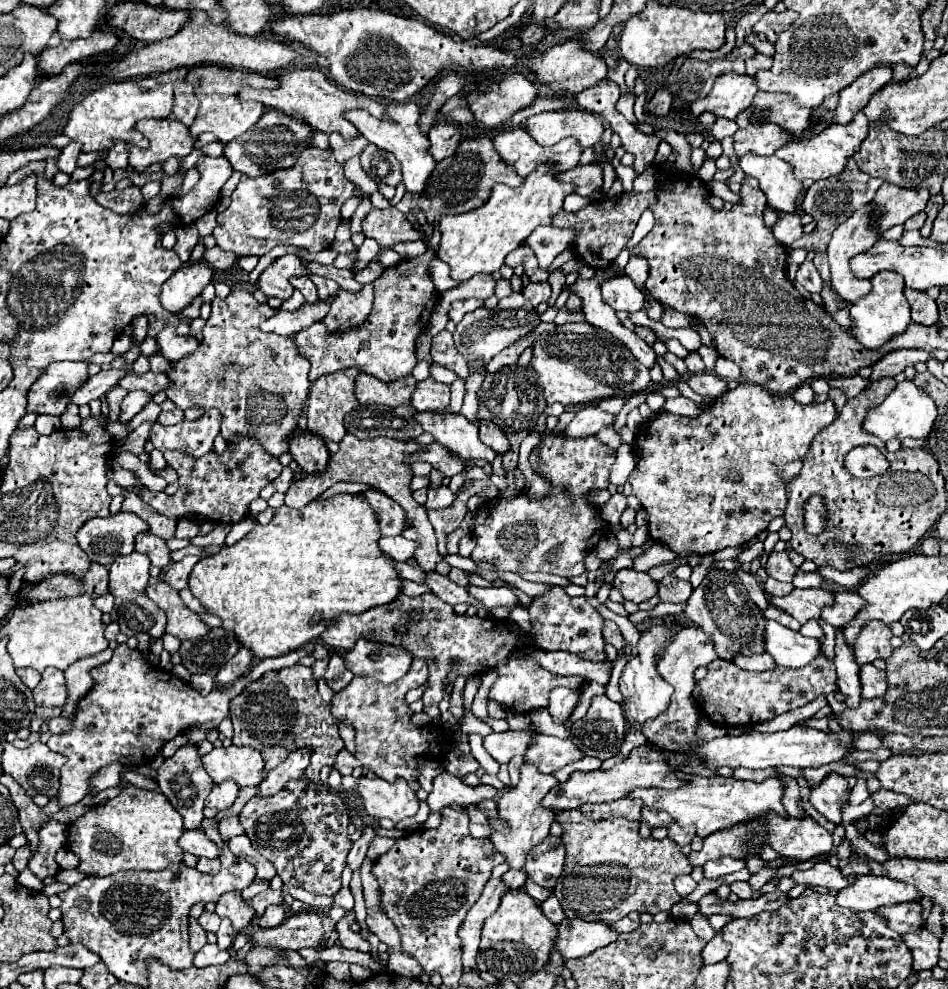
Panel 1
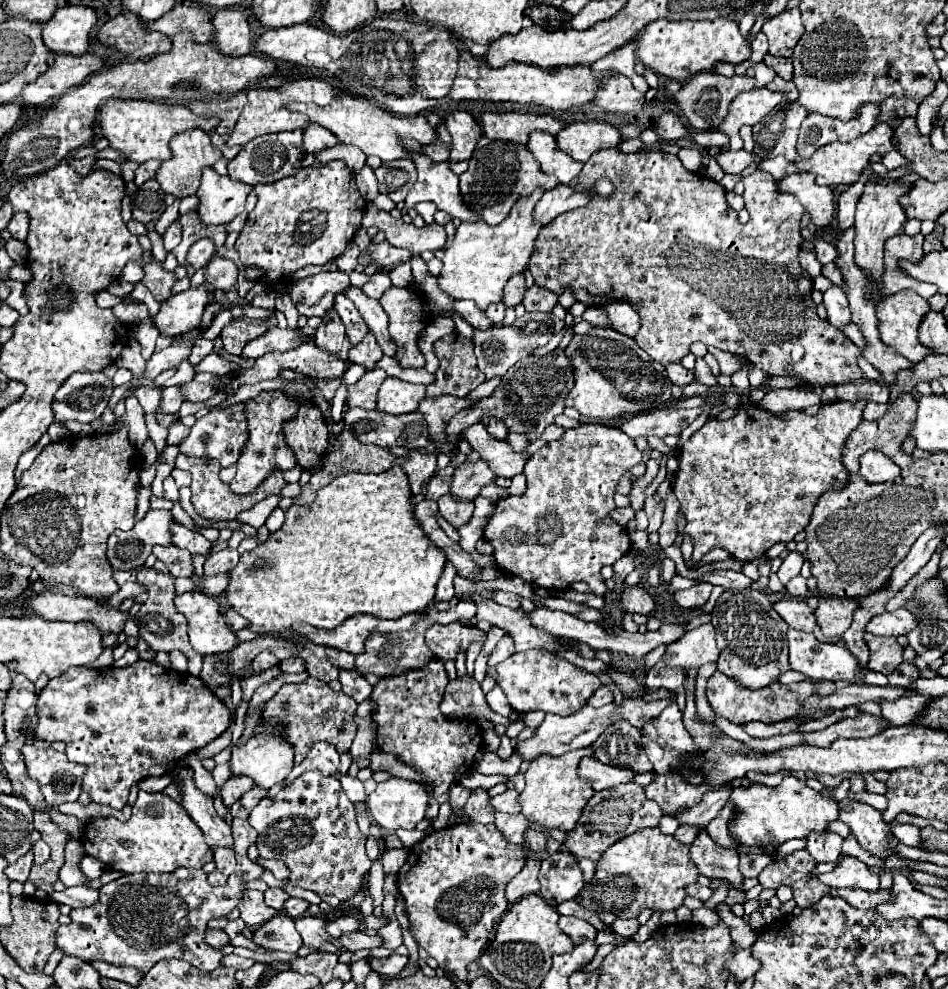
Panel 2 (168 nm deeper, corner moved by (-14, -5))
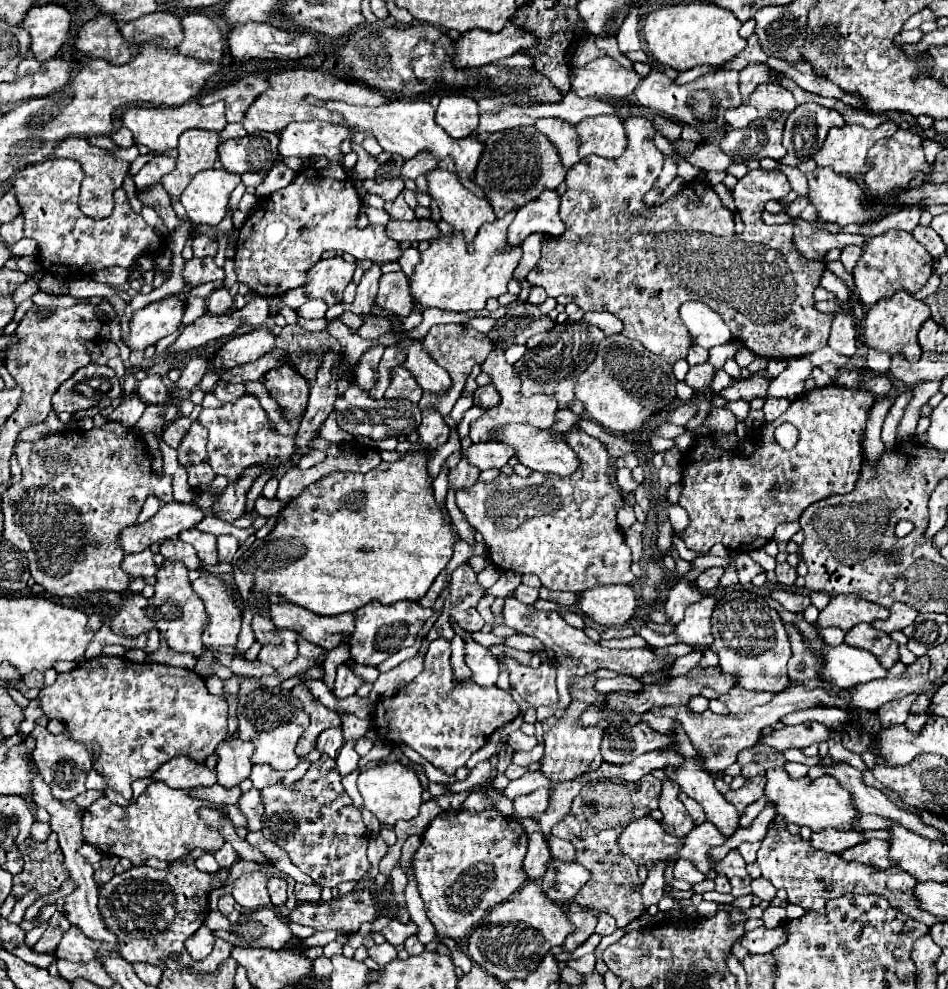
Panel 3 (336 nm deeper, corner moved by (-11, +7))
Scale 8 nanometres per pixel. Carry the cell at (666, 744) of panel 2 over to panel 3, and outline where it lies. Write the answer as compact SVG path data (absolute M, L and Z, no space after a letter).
M675 732L671 748L679 748L679 752L683 752L685 764L679 766L679 768L665 768L665 774L667 774L675 784L679 784L681 792L685 792L689 798L693 798L695 802L699 802L699 804L703 806L703 810L705 810L705 820L707 820L707 822L715 824L723 836L733 836L735 830L739 828L739 812L737 812L737 808L735 808L733 804L729 804L729 802L717 792L717 788L713 786L713 778L699 766L703 760L699 758L699 752L693 748L691 740L687 740L687 736L683 736L683 732Z

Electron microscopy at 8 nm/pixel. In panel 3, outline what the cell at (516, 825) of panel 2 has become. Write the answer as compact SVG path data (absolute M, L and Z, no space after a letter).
M539 788L527 796L519 796L513 800L515 806L515 816L519 818L527 818L527 816L539 816L547 810L549 806L549 788Z

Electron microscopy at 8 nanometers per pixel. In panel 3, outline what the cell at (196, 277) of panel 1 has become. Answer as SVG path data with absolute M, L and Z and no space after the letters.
M177 296L151 302L133 314L129 320L129 334L121 340L131 350L145 350L147 346L155 346L157 340L173 334L179 328L183 312L183 302Z

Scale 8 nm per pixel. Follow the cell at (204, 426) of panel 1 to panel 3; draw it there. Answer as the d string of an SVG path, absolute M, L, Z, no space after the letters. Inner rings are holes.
M253 394L243 396L235 404L223 404L221 408L205 408L199 416L199 422L209 430L209 464L215 474L227 476L229 482L235 482L251 466L265 466L263 472L277 470L287 464L293 454L293 440L289 436L277 434L267 412ZM273 460L281 460L273 464Z

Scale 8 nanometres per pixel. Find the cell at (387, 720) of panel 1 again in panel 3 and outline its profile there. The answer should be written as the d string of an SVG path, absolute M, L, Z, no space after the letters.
M445 638L433 640L425 658L433 660L433 668L425 668L395 696L377 702L373 730L387 742L407 744L445 774L455 774L455 770L465 766L471 754L483 748L497 730L519 716L519 704L509 692L497 686L483 688L473 680L457 682L449 662L450 642Z

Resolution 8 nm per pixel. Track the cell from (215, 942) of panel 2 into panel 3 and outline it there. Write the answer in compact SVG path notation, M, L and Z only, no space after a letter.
M201 926L193 936L189 936L185 940L185 950L189 952L189 956L193 960L203 960L209 956L211 948L213 948L213 942L215 942L215 936L211 934L211 930L207 926Z

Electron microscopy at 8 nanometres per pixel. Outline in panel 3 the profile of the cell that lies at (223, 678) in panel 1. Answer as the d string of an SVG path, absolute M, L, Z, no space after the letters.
M275 630L275 632L283 638L283 644L281 646L271 646L271 644L263 646L259 652L259 660L265 664L271 664L273 668L279 668L283 664L293 662L299 656L299 652L297 652L297 634L293 630L289 630L289 632Z

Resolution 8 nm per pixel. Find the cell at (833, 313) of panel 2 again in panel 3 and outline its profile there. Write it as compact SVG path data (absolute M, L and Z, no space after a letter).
M843 304L843 308L845 308L845 314L835 314L827 346L831 346L835 352L839 352L843 356L855 356L857 342L855 342L853 316L851 316L847 304Z

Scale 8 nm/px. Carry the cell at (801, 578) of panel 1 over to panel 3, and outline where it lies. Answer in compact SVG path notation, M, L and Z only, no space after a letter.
M787 562L783 564L777 564L775 566L775 574L777 574L777 582L785 584L785 586L793 586L797 574L795 574L795 568L791 568Z

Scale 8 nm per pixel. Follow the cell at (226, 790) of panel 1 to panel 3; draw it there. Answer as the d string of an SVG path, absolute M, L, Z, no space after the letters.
M231 736L231 740L223 740L217 746L217 782L225 788L237 786L251 774L251 756L253 744L241 740L239 736Z

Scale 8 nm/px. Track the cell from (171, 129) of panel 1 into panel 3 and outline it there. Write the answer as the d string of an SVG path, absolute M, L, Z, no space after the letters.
M187 130L179 138L179 156L175 172L163 178L163 188L169 196L181 196L191 178L201 172L213 168L217 160L217 132L203 132L203 130Z

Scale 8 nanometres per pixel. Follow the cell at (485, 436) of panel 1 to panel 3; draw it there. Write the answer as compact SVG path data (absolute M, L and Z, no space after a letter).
M489 384L489 386L481 386L475 390L473 394L473 402L475 406L481 406L481 408L495 408L495 404L499 404L499 392Z

